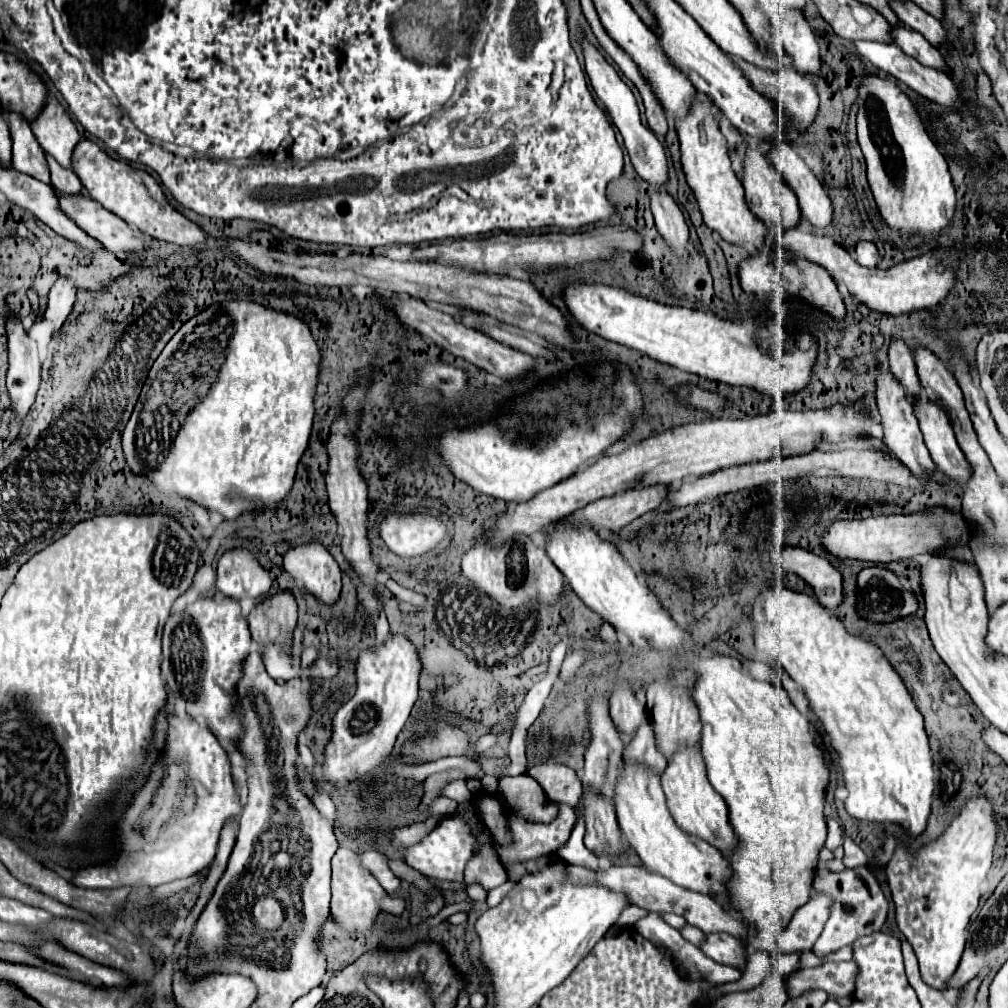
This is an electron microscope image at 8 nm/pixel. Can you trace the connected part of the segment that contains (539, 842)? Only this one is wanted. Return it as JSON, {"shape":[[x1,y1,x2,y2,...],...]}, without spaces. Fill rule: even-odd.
{"shape":[[556,803,558,805,558,815,552,823,530,823,528,819,524,819,518,811,512,811,508,813,508,829,512,833,512,839,508,845,502,845,498,843,498,839,488,833,488,845,492,845,500,865,508,867,508,865,514,865,514,863,522,863,522,861,530,861,530,859,538,859,542,855,556,855,558,849,570,839,570,833,572,833,572,827,576,823,576,811,574,807,566,805,566,803]]}

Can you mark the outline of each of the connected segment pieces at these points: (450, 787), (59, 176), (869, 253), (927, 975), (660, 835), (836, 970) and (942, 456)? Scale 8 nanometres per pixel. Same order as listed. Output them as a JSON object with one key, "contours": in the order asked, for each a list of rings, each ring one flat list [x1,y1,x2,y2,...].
{"contours":[[[464,779,448,781,446,787,440,789,440,795,442,795,442,797,448,797,448,799,454,799,454,801,458,801,458,803,468,803,468,801,472,799,472,793,468,791]],[[46,155,48,163,50,163,50,173,52,173,52,187,58,195,66,197,66,195,80,195,82,193,82,183,78,179,78,175,74,171,66,171,64,167,58,167,58,163,54,163,54,159,50,159,50,155]],[[860,241,856,245,856,261,862,265,862,267,878,267,880,263,880,253,876,249,874,243,868,243,864,245,864,241]],[[976,797,964,805,962,813,954,817,940,839,916,855,910,855,898,845,886,865,888,885,896,905,896,923,914,947,922,981,938,991,948,991,948,979,958,969,966,947,968,923,978,909,980,885,992,865,994,845,996,821,992,805,984,797]],[[624,765,614,799,620,829,648,871,656,871,672,883,702,895,710,895,718,885,726,889,728,881,732,879,728,859,716,847,710,847,708,843,702,843,702,839,694,839,694,835,686,835,682,829,678,829,666,805,660,779,654,779,654,775,650,775,650,771,642,771,642,767]],[[824,963,812,969,800,969,792,973,786,981,786,991,790,999,804,995,806,991,822,989,830,997,850,997,854,991,854,963]],[[916,399,914,411,920,421,920,431,924,435,924,443,928,447,938,471,942,471,954,483,964,487,972,477,972,473,970,473,972,467,970,467,966,455,962,453,960,445,956,443,956,437,952,433,952,427,950,427,946,415,942,415,942,411,938,411,938,407,934,407,926,399]]]}

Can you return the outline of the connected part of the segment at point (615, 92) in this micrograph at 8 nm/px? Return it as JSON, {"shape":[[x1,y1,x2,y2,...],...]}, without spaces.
{"shape":[[588,41,582,43,584,47,584,65,586,65,586,73,590,77,592,89,598,95,598,99,606,105,608,115,612,117,612,123,618,127,618,131,622,133,624,139,624,147,632,159,632,165,636,169,636,173,654,189,662,189,668,181,668,159,664,153,662,143,658,141,658,137,642,125,640,121,640,113,638,113,638,105,636,99,632,95,632,91,628,89,628,85,618,77,618,73,614,71,612,65,606,63,606,59,598,53,598,49,594,45,590,45]]}

